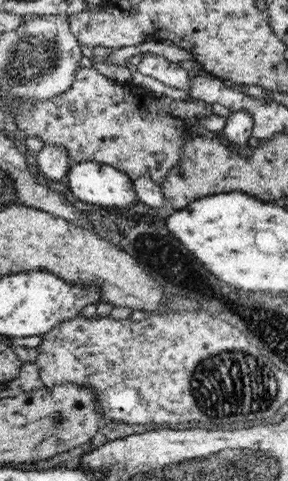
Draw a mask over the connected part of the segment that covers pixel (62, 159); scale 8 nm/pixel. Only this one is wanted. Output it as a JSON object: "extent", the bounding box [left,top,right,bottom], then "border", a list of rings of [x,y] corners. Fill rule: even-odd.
{"extent":[35,144,74,182],"border":[[[44,144],[43,149],[39,150],[35,156],[41,174],[53,181],[66,182],[69,168],[74,163],[69,157],[67,148]]]}

